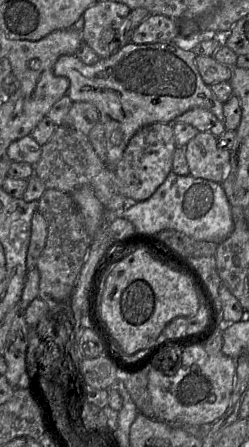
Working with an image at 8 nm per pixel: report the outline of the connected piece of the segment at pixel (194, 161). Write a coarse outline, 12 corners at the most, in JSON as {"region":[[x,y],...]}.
{"region":[[199,132],[185,146],[189,174],[222,183],[230,150]]}

